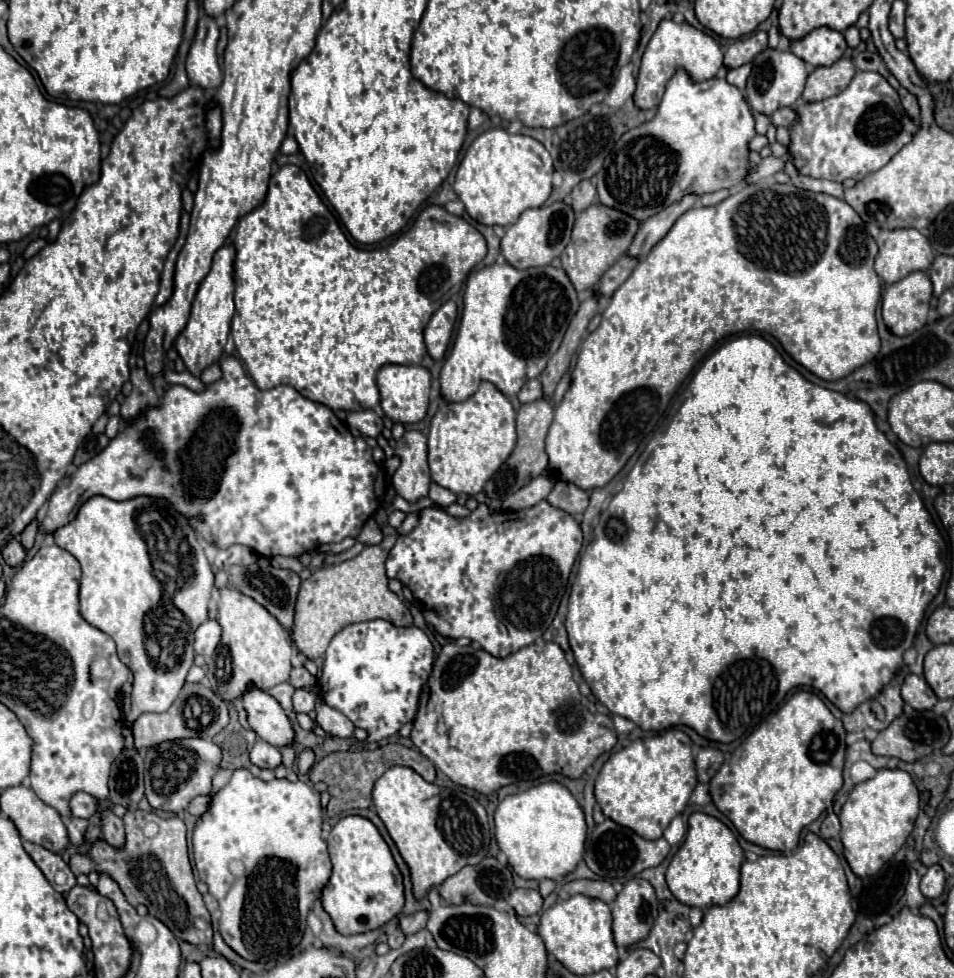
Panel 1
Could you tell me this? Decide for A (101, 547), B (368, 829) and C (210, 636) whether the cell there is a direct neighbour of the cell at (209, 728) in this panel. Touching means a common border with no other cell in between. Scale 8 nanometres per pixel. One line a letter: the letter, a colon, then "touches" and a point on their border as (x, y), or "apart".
A: touches (162, 711)
B: apart
C: apart

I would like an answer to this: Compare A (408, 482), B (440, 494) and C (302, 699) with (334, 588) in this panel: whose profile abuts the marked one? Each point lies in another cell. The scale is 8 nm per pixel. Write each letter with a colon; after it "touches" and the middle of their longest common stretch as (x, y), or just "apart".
A: apart
B: apart
C: apart

